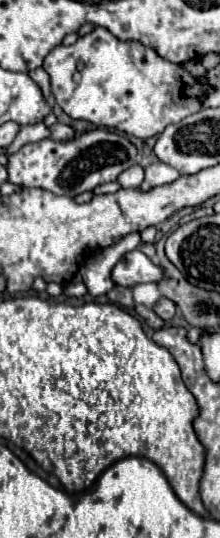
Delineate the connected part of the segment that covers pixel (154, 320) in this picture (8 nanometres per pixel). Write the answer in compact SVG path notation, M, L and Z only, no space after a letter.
M135 306L135 310L137 310L137 314L139 314L139 316L141 316L141 318L143 318L143 320L151 326L151 328L155 328L155 330L157 330L157 328L161 328L161 326L165 324L165 322L163 322L163 320L161 320L161 318L159 318L153 310L151 310L151 308L145 308L145 306Z

